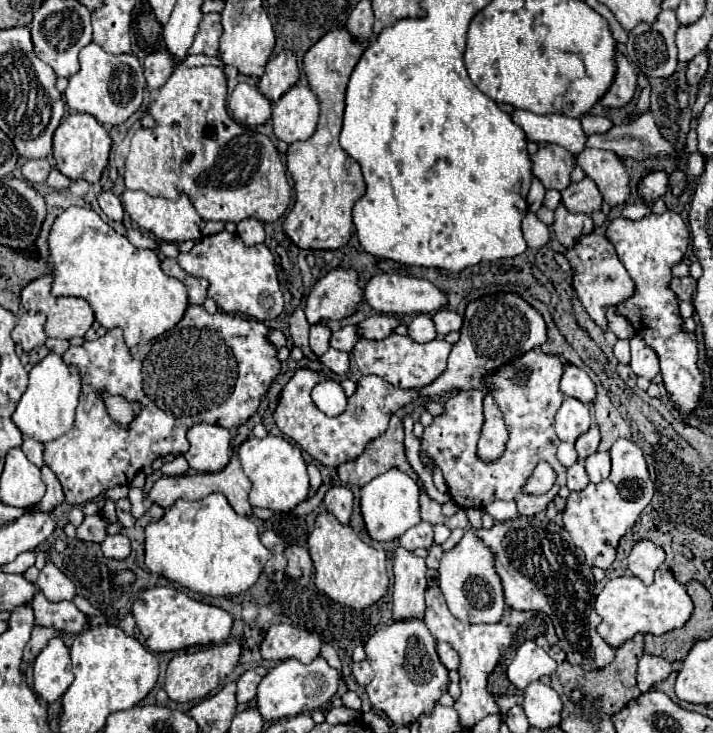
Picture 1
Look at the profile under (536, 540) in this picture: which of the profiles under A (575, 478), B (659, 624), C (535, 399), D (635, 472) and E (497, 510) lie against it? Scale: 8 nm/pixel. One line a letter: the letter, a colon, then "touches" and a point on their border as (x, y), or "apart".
A: apart
B: touches (598, 625)
C: touches (529, 516)
D: touches (576, 546)
E: touches (507, 520)

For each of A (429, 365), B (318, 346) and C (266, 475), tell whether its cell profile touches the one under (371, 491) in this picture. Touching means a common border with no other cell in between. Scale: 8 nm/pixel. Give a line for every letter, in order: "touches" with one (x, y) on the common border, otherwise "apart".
A: apart
B: apart
C: apart

